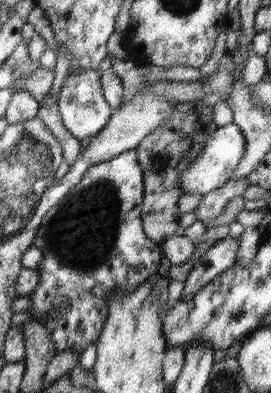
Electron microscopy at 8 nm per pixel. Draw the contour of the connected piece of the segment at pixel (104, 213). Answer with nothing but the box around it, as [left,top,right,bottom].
[28,150,165,352]

